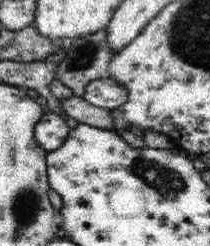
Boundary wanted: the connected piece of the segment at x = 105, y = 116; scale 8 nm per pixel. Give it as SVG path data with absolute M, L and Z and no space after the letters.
M70 95L68 100L60 101L62 111L70 118L104 130L113 130L114 119L112 112L94 105L90 105L83 97Z

